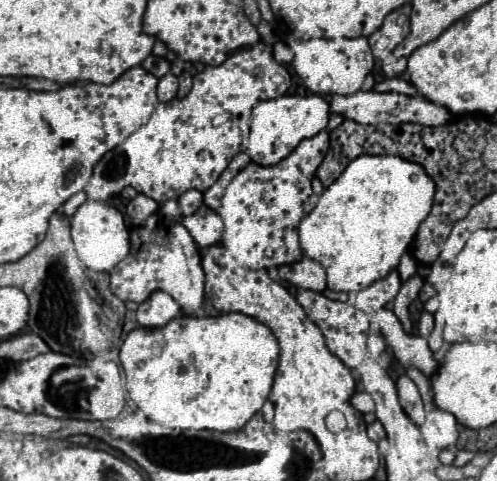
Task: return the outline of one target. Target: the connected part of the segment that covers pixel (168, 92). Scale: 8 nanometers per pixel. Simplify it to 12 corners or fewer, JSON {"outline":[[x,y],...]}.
{"outline":[[172,73],[159,79],[158,100],[176,97],[178,79]]}

